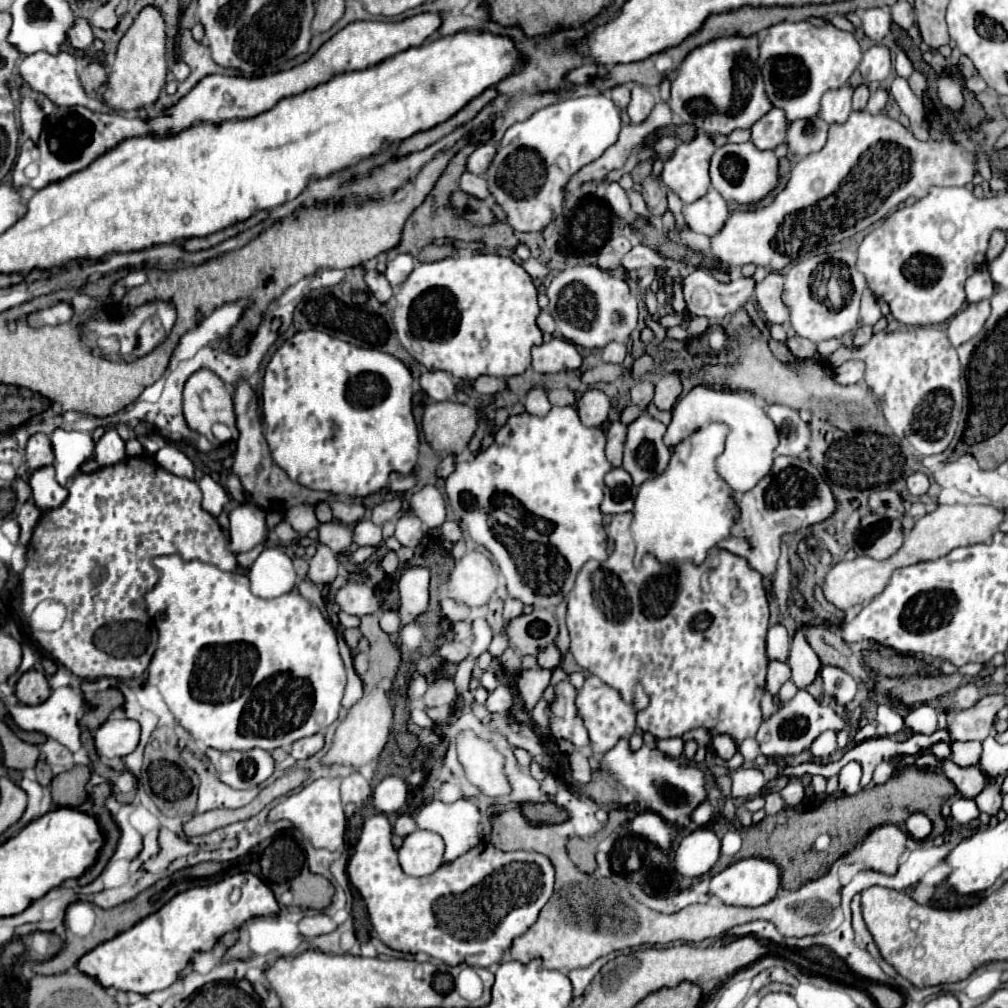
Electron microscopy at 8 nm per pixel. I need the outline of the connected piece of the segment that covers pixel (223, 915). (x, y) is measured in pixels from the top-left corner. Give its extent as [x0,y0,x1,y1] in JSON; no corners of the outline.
[76,873,278,995]

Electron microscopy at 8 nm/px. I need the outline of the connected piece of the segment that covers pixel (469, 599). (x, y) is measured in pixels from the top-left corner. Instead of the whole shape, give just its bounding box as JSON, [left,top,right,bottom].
[446,551,498,607]

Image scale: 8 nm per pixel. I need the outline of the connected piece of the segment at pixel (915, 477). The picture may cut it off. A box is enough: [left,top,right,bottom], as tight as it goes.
[908,473,930,497]

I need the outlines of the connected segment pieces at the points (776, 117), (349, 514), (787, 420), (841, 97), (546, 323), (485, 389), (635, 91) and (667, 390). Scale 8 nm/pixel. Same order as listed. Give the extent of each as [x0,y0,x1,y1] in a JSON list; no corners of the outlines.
[[752,109,788,151],[328,501,364,525],[768,405,810,457],[820,85,852,123],[538,309,556,333],[470,375,506,395],[626,85,656,123],[654,375,682,411]]

